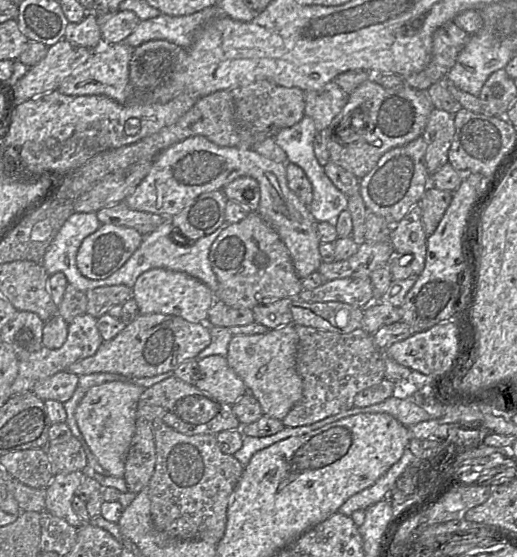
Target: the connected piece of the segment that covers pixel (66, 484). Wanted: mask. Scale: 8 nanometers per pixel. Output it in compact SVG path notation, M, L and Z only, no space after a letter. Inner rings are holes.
M83 471L56 474L46 487L46 510L77 528L83 522L73 510L72 499L85 474Z

